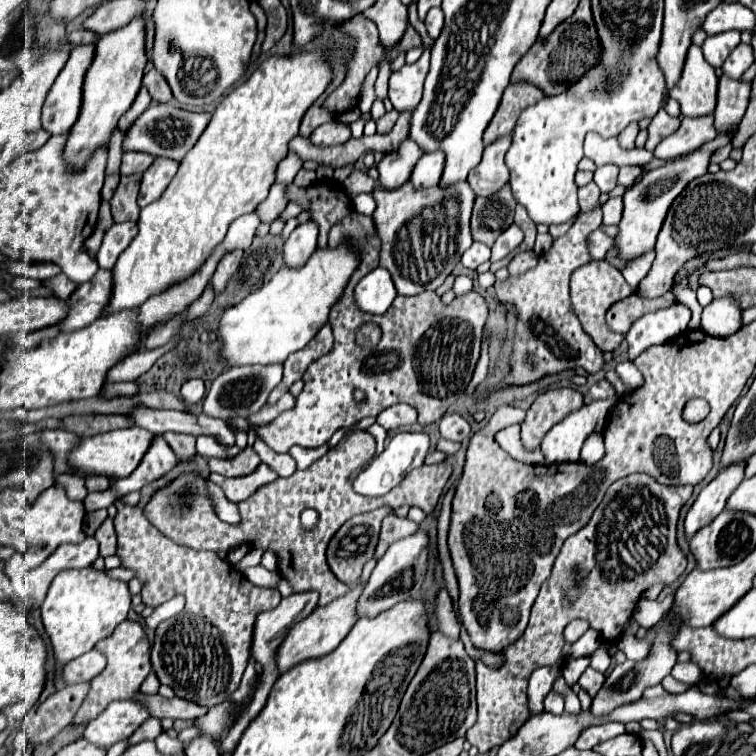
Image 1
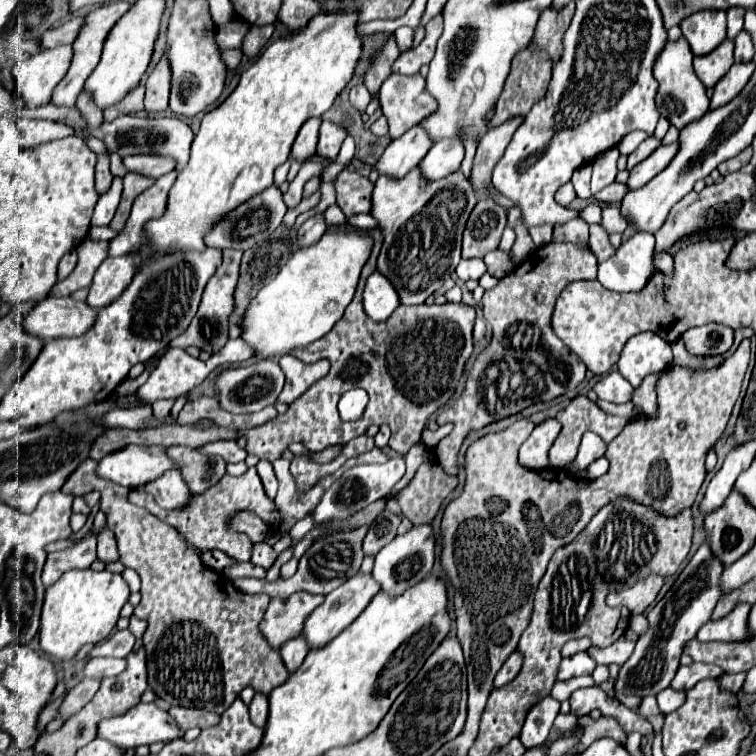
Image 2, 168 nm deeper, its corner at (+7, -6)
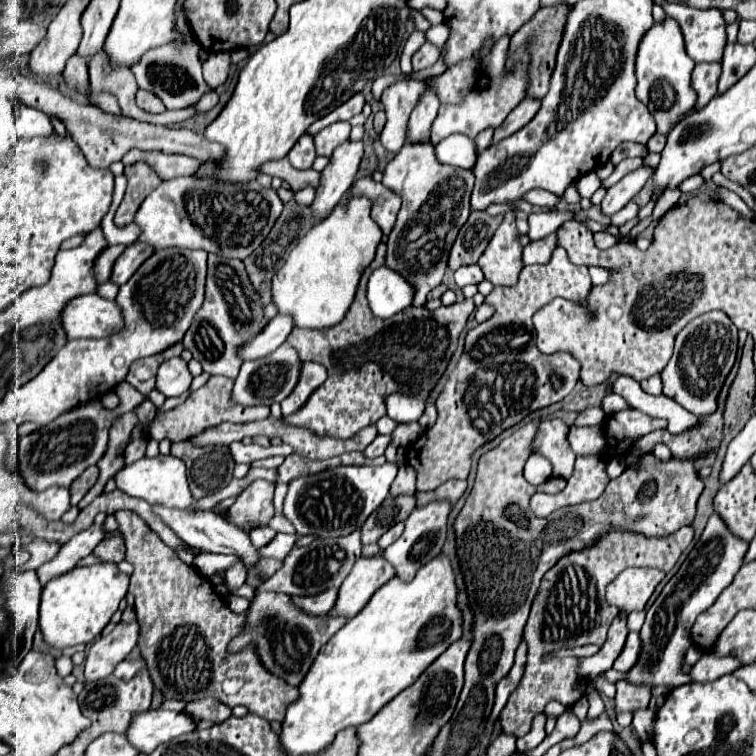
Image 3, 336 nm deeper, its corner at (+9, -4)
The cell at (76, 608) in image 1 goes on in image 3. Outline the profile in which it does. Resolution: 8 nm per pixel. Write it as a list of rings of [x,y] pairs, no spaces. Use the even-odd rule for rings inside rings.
[[[98,563],[90,567],[74,567],[72,571],[52,579],[40,597],[40,631],[44,641],[54,649],[78,643],[90,643],[108,625],[118,611],[120,601],[128,593],[130,577],[114,563]]]

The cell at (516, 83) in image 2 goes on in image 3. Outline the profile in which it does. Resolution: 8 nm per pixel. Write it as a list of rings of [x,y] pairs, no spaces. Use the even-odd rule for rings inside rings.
[[[558,3],[554,7],[542,7],[534,15],[534,19],[530,19],[530,23],[526,23],[526,27],[520,27],[512,35],[510,49],[516,49],[516,47],[524,45],[526,41],[530,47],[530,89],[528,89],[528,97],[542,99],[548,91],[550,75],[554,71],[554,59],[558,53],[558,43],[562,41],[562,27],[566,23],[566,11],[570,11],[570,7],[572,7],[570,3]]]

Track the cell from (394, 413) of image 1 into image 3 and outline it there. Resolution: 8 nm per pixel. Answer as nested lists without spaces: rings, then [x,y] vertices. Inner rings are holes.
[[[378,435],[364,451],[362,451],[362,455],[364,457],[368,457],[368,459],[374,459],[374,457],[380,457],[380,455],[384,455],[384,451],[386,451],[386,447],[390,445],[390,441],[392,441],[392,437],[390,435]]]

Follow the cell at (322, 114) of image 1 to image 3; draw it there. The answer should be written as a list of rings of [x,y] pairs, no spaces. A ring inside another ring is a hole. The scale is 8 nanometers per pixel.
[[[302,135],[298,139],[298,143],[290,149],[288,159],[290,159],[294,169],[310,169],[314,159],[316,159],[316,149],[314,149],[312,137],[310,135]]]

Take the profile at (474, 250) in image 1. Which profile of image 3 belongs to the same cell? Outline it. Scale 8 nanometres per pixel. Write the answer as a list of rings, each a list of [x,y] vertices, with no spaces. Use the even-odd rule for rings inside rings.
[[[468,265],[468,267],[460,267],[454,273],[454,279],[456,279],[458,287],[466,287],[466,285],[472,285],[472,283],[478,285],[484,279],[484,273],[478,265]]]

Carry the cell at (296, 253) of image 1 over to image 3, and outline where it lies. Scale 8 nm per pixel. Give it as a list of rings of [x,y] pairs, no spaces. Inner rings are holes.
[[[346,141],[338,145],[330,157],[330,163],[320,173],[320,185],[316,189],[316,199],[312,211],[318,219],[324,219],[350,189],[356,179],[360,159],[364,155],[362,141]]]

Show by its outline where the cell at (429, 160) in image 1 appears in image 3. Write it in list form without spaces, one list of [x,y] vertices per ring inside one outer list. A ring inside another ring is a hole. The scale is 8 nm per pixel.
[[[450,135],[442,139],[434,149],[440,163],[460,169],[472,169],[476,163],[476,143],[466,135]]]

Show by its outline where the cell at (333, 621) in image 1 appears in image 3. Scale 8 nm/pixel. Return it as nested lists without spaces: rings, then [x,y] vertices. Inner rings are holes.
[[[382,553],[374,557],[360,557],[350,575],[344,579],[340,591],[338,591],[338,601],[330,615],[344,615],[344,617],[354,617],[358,615],[368,599],[380,589],[386,581],[394,577],[394,567],[382,559]]]

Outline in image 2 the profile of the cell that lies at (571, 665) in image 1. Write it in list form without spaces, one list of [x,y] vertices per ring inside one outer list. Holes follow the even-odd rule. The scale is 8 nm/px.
[[[550,695],[544,697],[540,703],[536,703],[528,711],[528,717],[524,721],[522,735],[520,735],[524,747],[530,749],[530,747],[536,747],[548,739],[548,733],[552,729],[552,723],[554,723],[558,711],[560,711],[560,701]]]

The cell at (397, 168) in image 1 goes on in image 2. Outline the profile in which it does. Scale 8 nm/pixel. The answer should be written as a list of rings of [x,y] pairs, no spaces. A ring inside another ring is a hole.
[[[412,127],[402,137],[390,141],[382,157],[372,165],[372,169],[378,171],[378,175],[402,179],[424,159],[430,147],[432,141],[424,133],[424,129]]]

